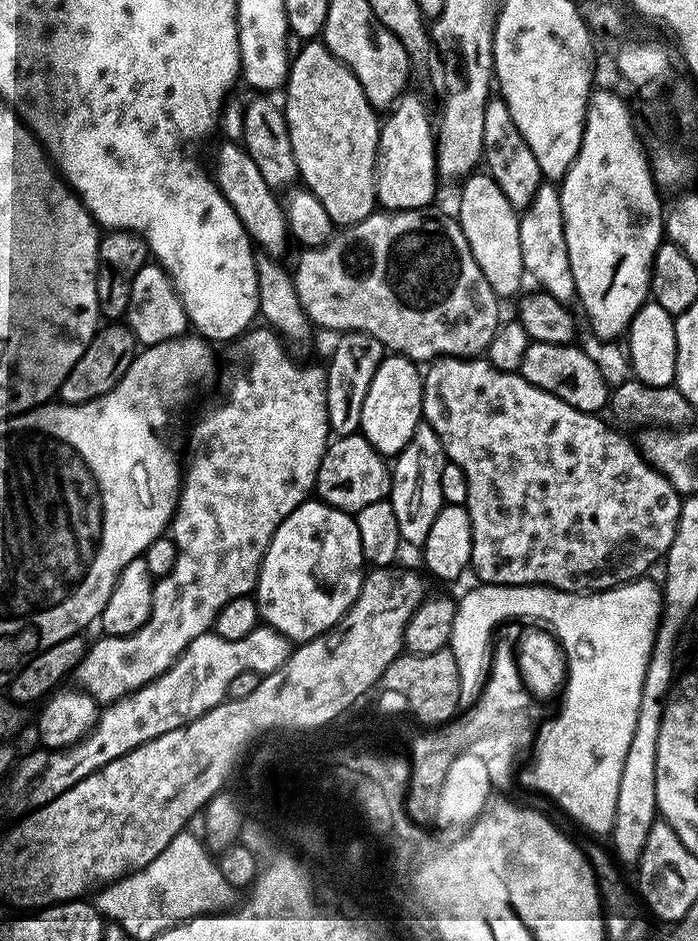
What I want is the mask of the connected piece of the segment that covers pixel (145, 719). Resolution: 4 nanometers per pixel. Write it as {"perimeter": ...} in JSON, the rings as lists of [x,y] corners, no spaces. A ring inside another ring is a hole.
{"perimeter":[[[257,626],[254,630],[250,630],[250,634],[246,634],[246,638],[227,640],[216,635],[212,630],[205,632],[203,636],[194,638],[194,642],[190,642],[190,646],[186,646],[186,650],[177,658],[174,666],[170,666],[170,670],[166,670],[132,695],[123,696],[121,700],[115,700],[112,704],[107,705],[101,711],[95,728],[88,735],[82,737],[77,744],[71,744],[69,748],[41,747],[40,752],[32,752],[20,765],[17,763],[7,777],[7,779],[9,778],[9,810],[16,812],[15,814],[24,814],[33,808],[41,808],[43,804],[48,804],[54,798],[58,798],[58,794],[70,790],[70,786],[82,782],[82,778],[86,778],[99,768],[104,768],[110,762],[114,762],[114,758],[122,758],[122,754],[134,750],[138,745],[150,742],[170,730],[178,730],[182,726],[194,722],[194,718],[198,718],[203,712],[218,706],[226,699],[230,681],[236,675],[247,672],[267,674],[278,670],[278,666],[282,666],[288,661],[288,655],[292,650],[293,645],[285,636],[267,626]]]}

